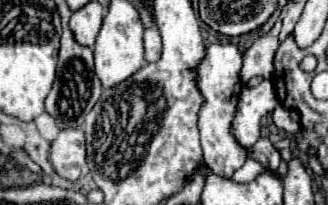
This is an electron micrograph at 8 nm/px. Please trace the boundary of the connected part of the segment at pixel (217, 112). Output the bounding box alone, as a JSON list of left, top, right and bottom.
[198,43,248,179]

